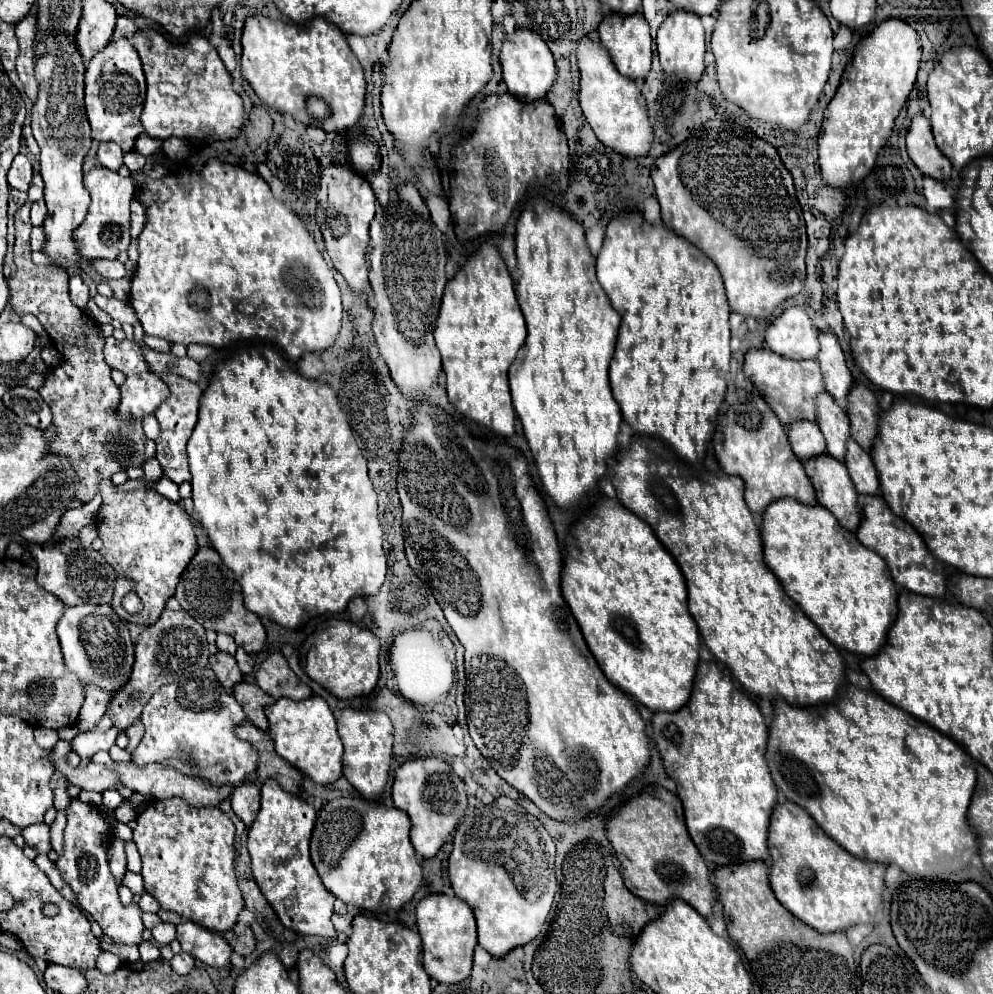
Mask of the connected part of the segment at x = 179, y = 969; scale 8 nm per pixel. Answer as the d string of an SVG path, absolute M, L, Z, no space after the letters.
M180 952L180 954L176 954L176 956L170 960L170 964L172 964L172 970L174 970L176 974L184 976L184 974L188 974L188 972L196 966L196 960L194 960L190 954Z

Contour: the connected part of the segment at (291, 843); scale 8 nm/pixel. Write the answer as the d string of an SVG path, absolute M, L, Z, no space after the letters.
M266 780L266 784L262 784L260 812L248 830L252 874L258 882L258 888L288 930L336 938L336 930L330 922L334 894L322 886L322 880L318 878L308 852L314 820L316 810L312 804L282 790L276 782L272 784L272 780Z

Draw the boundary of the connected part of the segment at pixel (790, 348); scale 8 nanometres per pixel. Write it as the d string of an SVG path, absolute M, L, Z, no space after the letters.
M792 306L784 310L764 332L764 344L786 358L792 360L808 360L816 358L820 346L818 346L818 332L812 326L812 320L808 314Z

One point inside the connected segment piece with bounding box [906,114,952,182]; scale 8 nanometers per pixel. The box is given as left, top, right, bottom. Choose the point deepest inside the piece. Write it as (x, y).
(922, 149)

